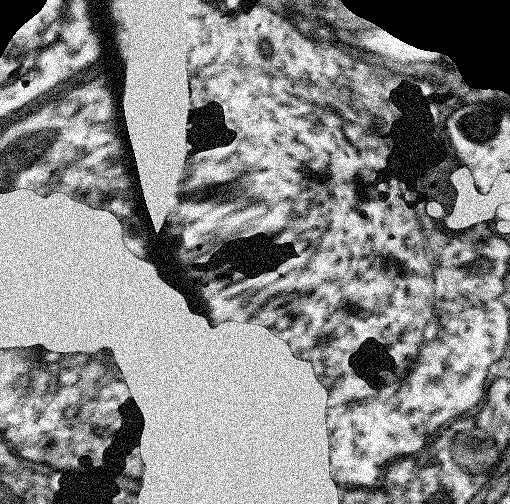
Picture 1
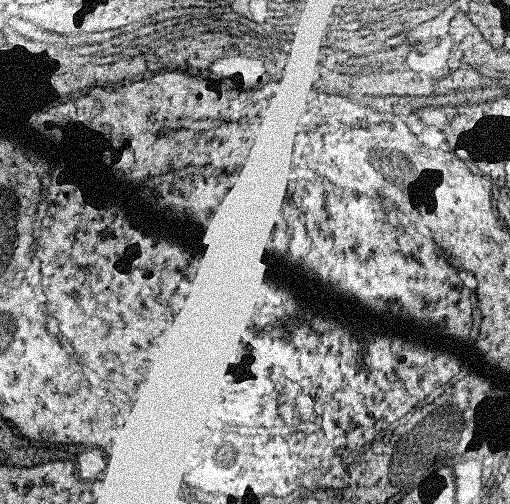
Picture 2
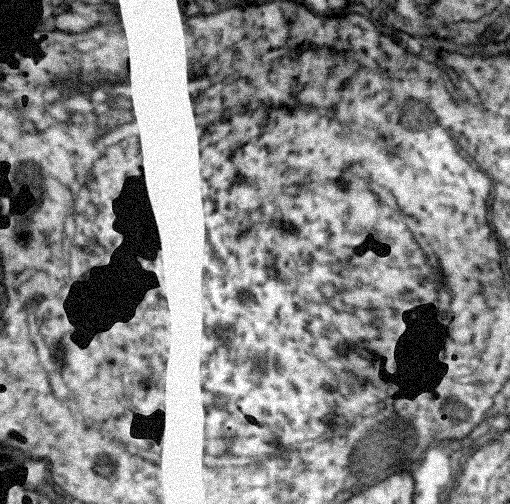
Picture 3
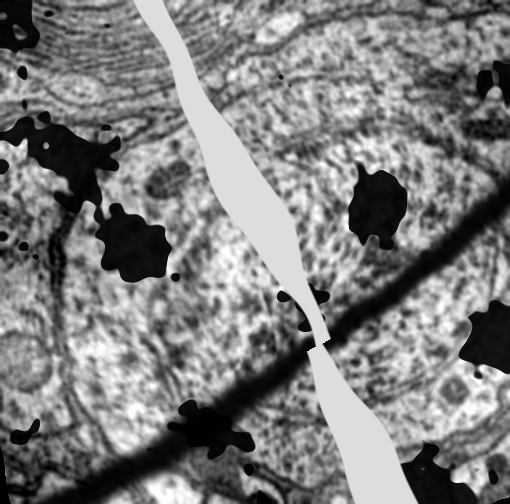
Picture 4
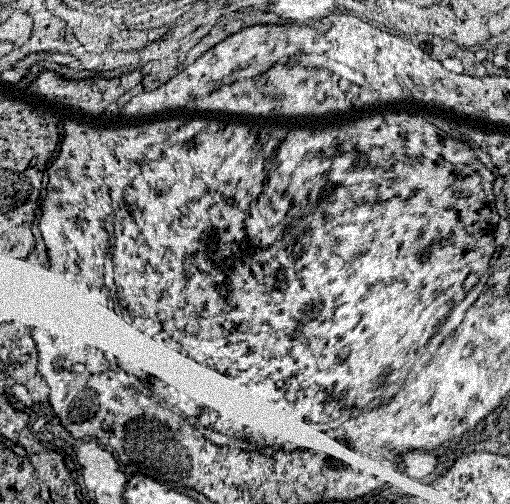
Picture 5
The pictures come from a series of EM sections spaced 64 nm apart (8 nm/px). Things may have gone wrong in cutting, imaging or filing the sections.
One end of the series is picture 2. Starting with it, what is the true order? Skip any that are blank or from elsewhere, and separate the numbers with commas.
2, 1, 3, 5, 4

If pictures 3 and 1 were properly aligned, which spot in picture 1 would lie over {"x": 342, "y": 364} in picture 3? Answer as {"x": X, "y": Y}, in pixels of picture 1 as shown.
{"x": 391, "y": 245}

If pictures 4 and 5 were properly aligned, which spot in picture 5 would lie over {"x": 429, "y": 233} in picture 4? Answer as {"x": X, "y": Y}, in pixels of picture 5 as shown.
{"x": 377, "y": 204}

